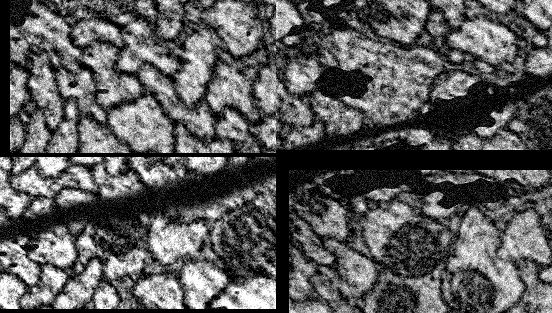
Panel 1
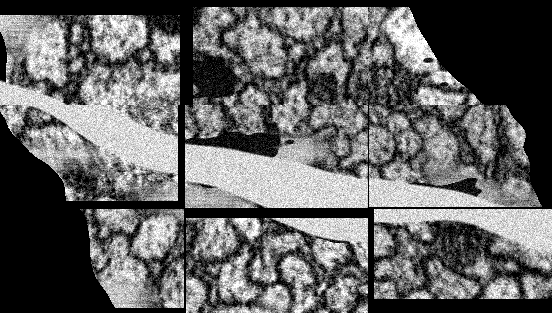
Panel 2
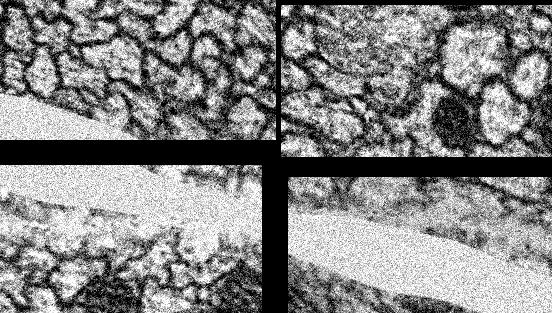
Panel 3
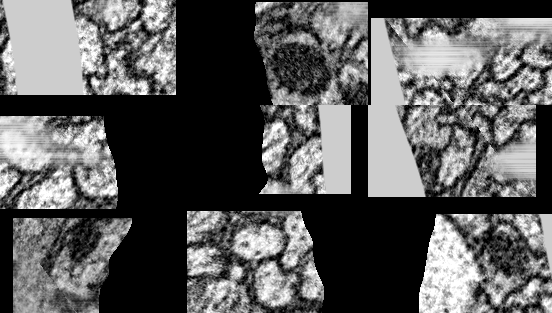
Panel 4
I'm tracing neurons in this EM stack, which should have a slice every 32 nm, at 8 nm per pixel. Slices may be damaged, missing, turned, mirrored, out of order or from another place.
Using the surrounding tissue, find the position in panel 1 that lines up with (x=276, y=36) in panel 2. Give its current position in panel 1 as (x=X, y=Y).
(x=383, y=199)

